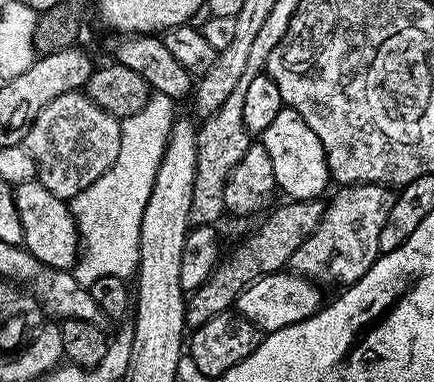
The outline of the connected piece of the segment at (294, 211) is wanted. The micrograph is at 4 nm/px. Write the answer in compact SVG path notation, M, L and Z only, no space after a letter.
M322 197L287 200L284 203L284 206L276 205L266 215L268 218L265 222L244 242L239 242L232 248L231 255L222 259L206 282L202 282L196 290L190 291L187 298L188 327L204 326L209 320L213 320L213 316L228 313L241 296L241 292L249 288L249 284L253 284L264 274L280 273L290 263L293 252L297 252L297 248L301 248L301 244L305 244L305 240L309 240L313 232L317 232L325 209Z

